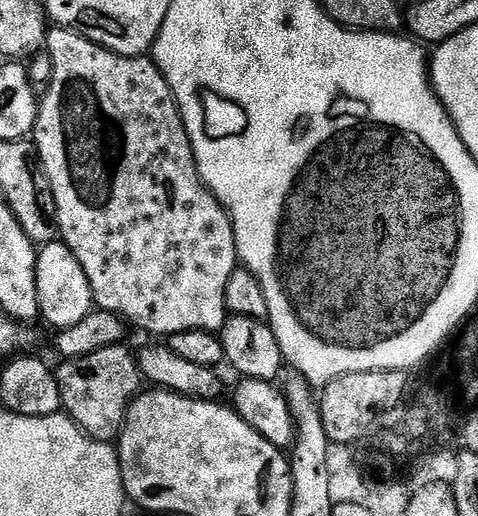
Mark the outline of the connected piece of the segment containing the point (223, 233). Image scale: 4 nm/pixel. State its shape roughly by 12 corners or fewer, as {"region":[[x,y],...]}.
{"region":[[59,26],[34,152],[95,307],[219,333],[238,266],[156,61]]}

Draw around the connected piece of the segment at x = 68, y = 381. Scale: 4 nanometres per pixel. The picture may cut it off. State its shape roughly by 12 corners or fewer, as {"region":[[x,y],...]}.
{"region":[[124,346],[65,359],[61,405],[92,440],[115,441],[142,391]]}

